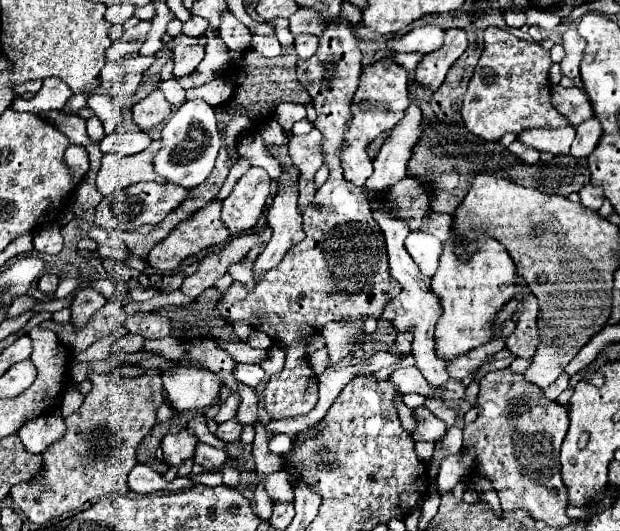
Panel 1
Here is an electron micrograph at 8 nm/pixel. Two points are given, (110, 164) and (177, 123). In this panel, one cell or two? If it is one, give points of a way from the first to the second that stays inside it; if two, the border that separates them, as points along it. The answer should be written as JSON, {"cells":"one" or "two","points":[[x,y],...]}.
{"cells":"two","points":[[160,141],[163,144],[163,148],[155,155],[154,168],[156,172],[159,172],[159,175],[167,178],[167,182]]}

